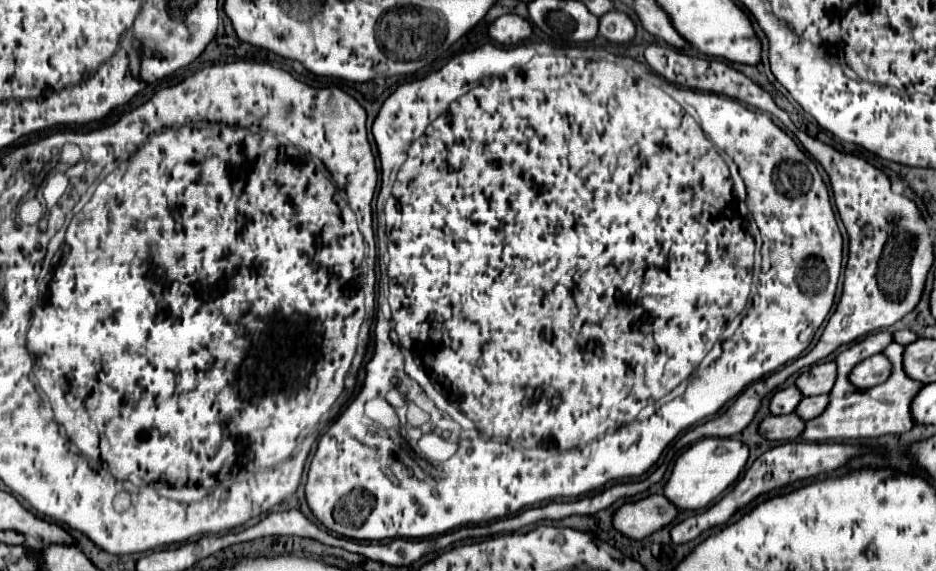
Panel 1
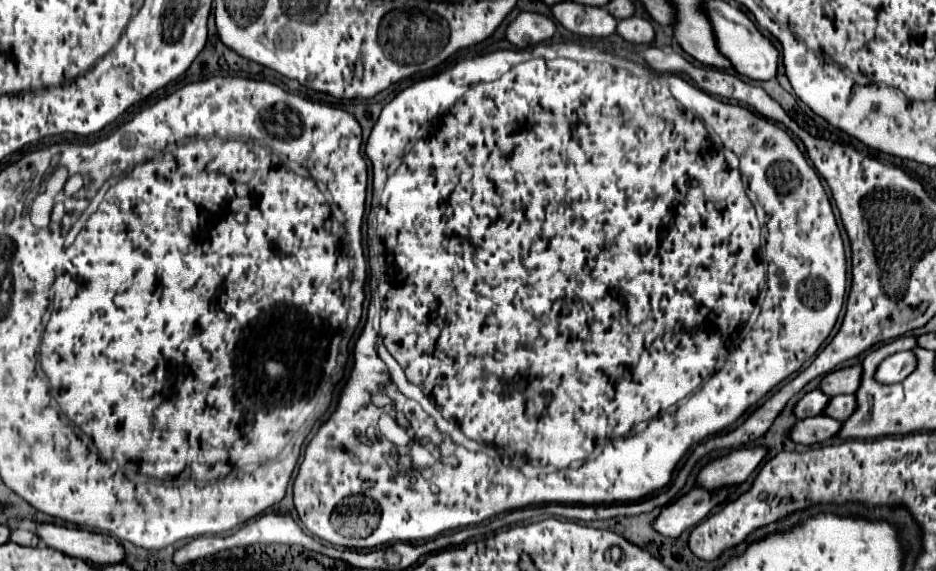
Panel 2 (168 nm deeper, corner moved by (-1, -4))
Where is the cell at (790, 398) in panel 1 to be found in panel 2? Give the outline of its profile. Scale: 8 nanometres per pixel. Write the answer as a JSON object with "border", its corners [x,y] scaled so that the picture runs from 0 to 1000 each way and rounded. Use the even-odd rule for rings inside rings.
{"border":[[[870,681],[870,685],[861,688],[861,692],[853,702],[848,723],[850,723],[853,734],[878,727],[878,723],[880,723],[880,713],[885,709],[885,699],[887,699],[887,692],[880,692],[876,681]]]}

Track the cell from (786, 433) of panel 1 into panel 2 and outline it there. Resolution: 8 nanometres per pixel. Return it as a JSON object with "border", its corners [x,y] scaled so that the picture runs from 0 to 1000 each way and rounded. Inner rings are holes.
{"border":[[[874,727],[874,730],[865,730],[865,734],[857,734],[850,741],[850,748],[844,755],[844,769],[848,776],[857,776],[857,779],[872,779],[872,776],[880,776],[893,765],[893,755],[897,755],[897,741],[893,734],[885,734],[882,727]]]}

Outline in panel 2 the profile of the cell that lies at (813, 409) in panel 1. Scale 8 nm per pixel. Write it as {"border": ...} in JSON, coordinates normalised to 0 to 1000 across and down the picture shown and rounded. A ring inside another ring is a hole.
{"border":[[[893,692],[889,695],[889,702],[882,713],[882,727],[891,730],[895,737],[906,734],[906,727],[910,727],[910,716],[915,716],[915,695],[912,692]]]}

